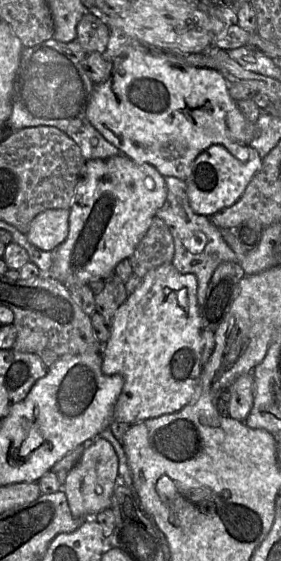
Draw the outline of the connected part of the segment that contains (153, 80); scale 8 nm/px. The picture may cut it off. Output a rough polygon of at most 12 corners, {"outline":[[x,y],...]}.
{"outline":[[110,31],[87,119],[133,161],[189,178],[250,145],[219,71]]}

